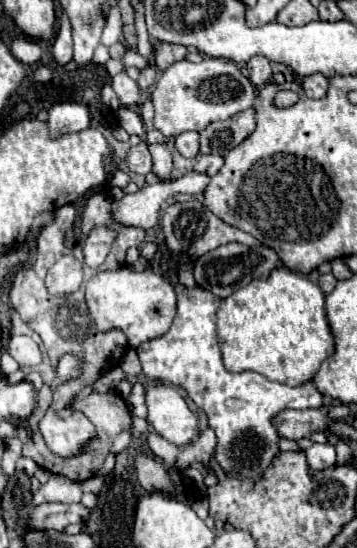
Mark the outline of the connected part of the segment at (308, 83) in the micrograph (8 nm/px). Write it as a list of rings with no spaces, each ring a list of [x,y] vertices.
[[[312,74],[302,78],[302,88],[308,98],[322,98],[328,88],[328,80],[322,74]]]

